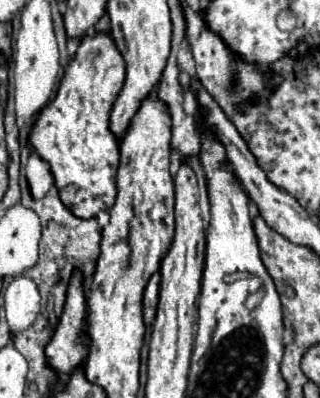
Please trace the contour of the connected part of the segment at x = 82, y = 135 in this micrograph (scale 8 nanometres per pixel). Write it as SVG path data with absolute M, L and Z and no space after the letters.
M95 33L85 35L73 61L67 65L55 99L45 105L33 123L33 129L29 133L29 147L49 163L49 169L55 177L55 185L59 189L59 197L81 219L91 219L103 209L111 209L117 197L117 165L119 165L119 141L109 129L109 113L111 107L123 87L125 81L125 61L121 59L121 53L115 49L111 37L107 33Z

